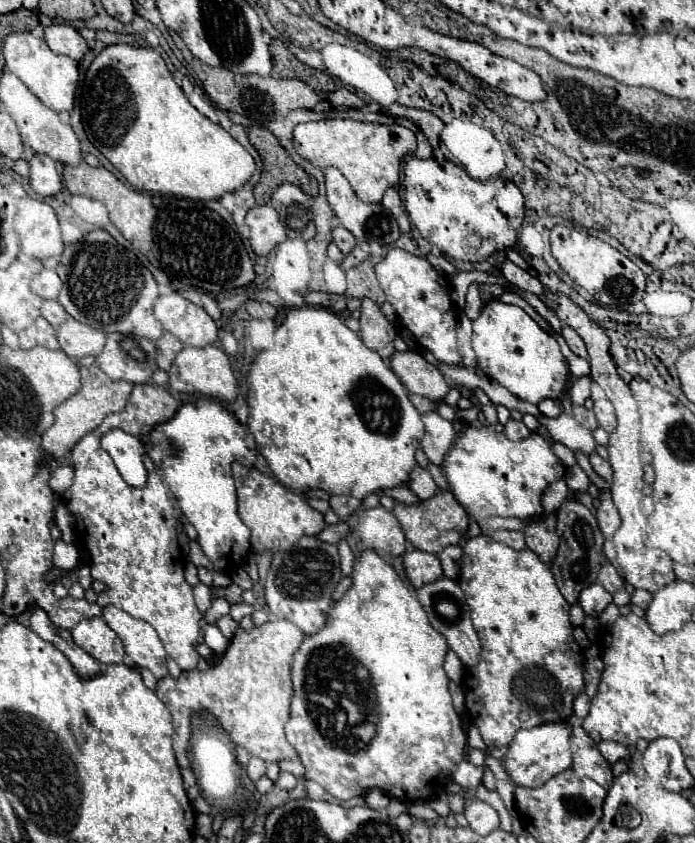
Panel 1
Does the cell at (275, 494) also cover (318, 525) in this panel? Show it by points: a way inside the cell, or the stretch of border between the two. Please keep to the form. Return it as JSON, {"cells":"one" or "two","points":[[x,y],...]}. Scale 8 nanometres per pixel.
{"cells":"one","points":[[278,508],[295,509]]}

